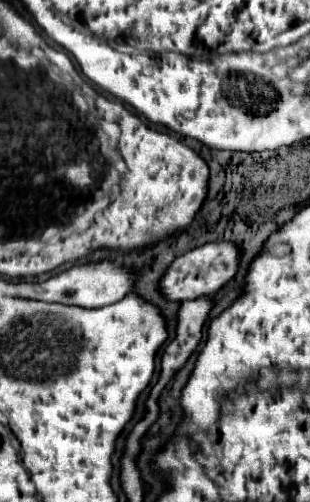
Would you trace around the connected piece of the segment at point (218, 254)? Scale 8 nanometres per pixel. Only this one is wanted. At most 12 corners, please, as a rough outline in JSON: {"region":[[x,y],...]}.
{"region":[[206,243],[160,279],[168,301],[214,295],[238,269],[234,243]]}

